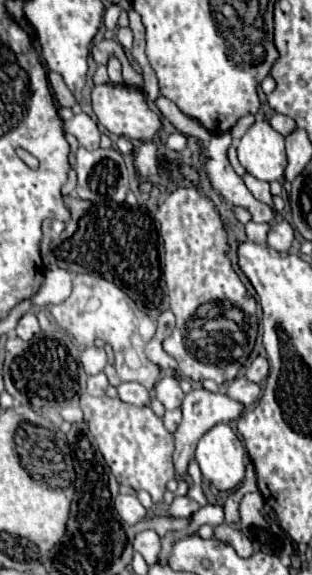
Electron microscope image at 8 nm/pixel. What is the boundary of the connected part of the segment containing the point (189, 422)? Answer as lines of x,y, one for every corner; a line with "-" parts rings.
203,387
193,389
191,393
185,395
185,399
183,399
183,421
181,421
181,425
177,427
177,431
175,431
173,465
175,465
175,475
181,477
181,479
185,479
185,483
187,483
189,487
193,487
193,479
191,479
191,475
189,475
189,471
187,471
187,465
189,465
189,461
191,461
193,455
195,455
195,447
197,447
199,439
201,439
211,427
215,427
217,423
229,423
229,421
237,419
237,417
243,413
243,409
245,409
245,407
243,407
239,401
229,399
225,393
211,393
211,391
203,389

